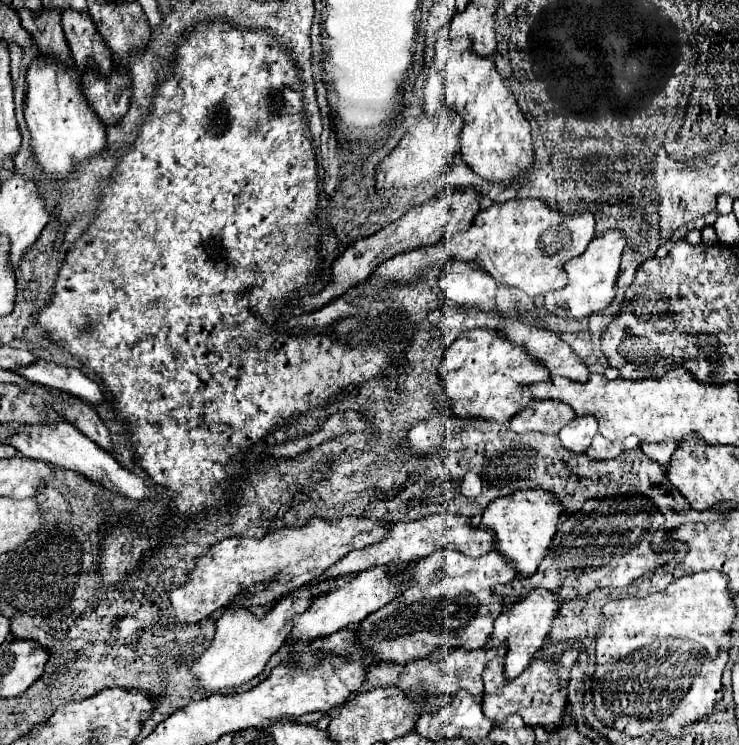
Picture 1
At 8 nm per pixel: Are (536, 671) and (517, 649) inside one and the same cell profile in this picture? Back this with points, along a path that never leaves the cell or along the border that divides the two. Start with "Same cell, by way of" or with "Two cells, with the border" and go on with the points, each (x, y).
Two cells, with the border (505, 656), (504, 677), (507, 679), (507, 682), (519, 677), (524, 672), (524, 669), (530, 665), (531, 660), (536, 657)

